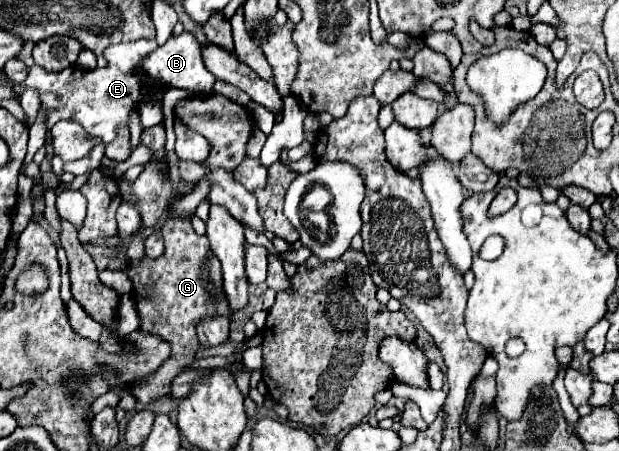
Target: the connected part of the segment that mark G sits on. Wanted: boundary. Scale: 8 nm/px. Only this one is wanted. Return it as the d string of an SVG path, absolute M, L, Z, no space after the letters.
M167 219L161 233L165 239L165 253L157 259L145 255L139 261L129 261L125 271L133 285L135 309L141 321L139 331L157 335L171 345L171 357L159 367L159 371L139 377L131 383L135 399L143 405L171 395L173 379L197 359L199 321L213 317L233 319L227 295L223 293L223 271L219 259L211 251L209 239L205 235L197 235L187 219Z

